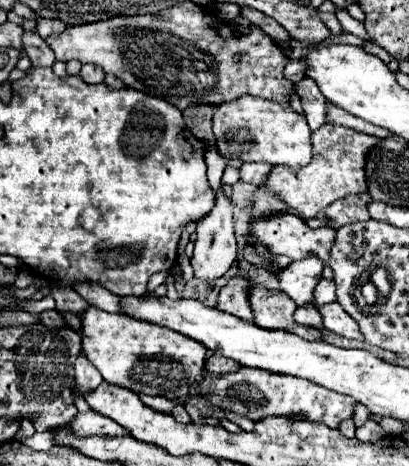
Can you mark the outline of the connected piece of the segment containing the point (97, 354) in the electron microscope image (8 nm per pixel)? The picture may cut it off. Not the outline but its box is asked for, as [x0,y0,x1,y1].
[82,306,208,400]

